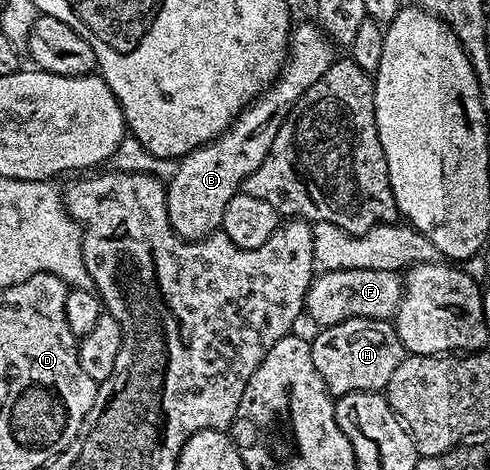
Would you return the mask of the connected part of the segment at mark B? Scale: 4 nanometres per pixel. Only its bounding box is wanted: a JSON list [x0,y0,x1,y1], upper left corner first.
[166,23,337,240]

